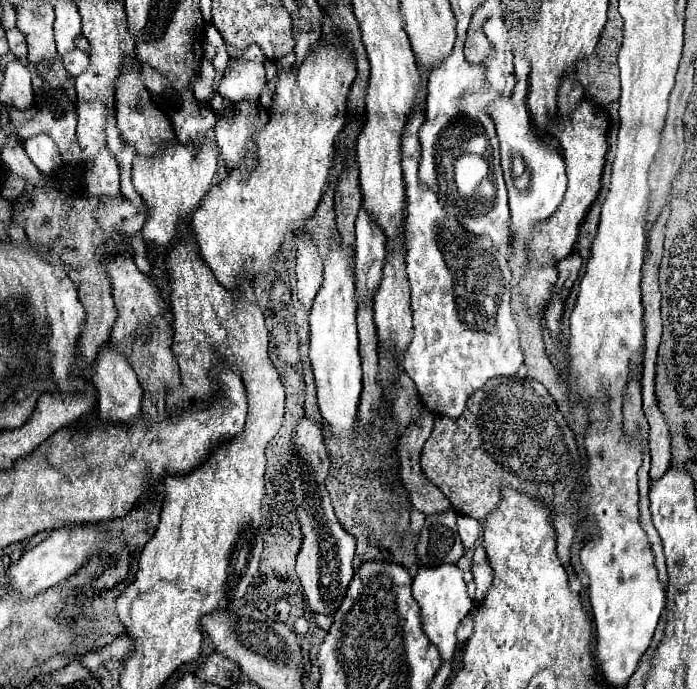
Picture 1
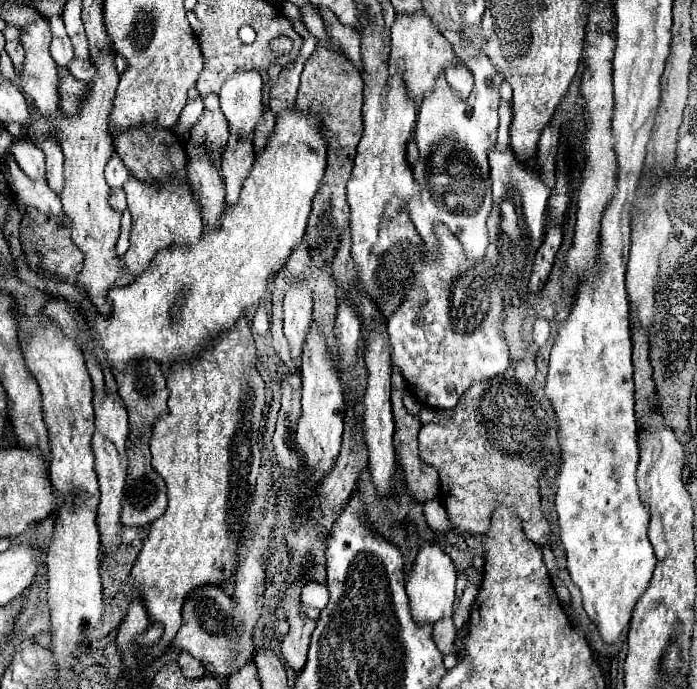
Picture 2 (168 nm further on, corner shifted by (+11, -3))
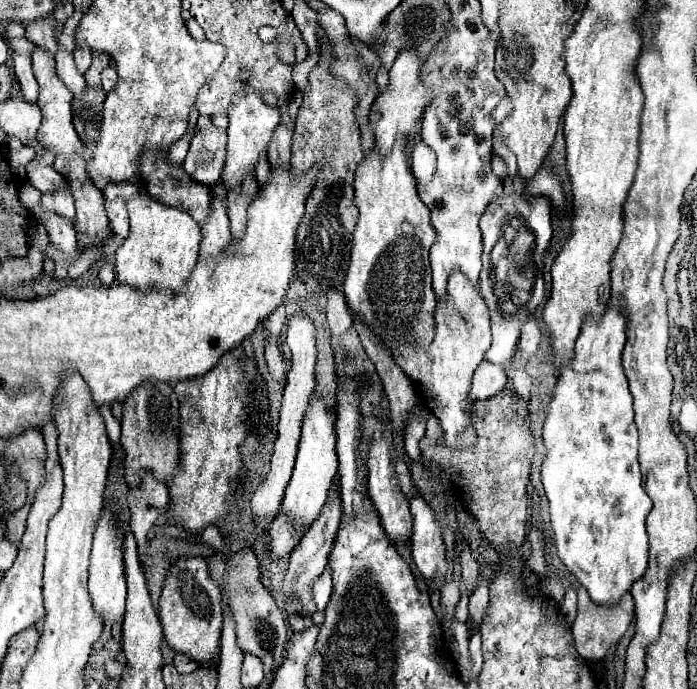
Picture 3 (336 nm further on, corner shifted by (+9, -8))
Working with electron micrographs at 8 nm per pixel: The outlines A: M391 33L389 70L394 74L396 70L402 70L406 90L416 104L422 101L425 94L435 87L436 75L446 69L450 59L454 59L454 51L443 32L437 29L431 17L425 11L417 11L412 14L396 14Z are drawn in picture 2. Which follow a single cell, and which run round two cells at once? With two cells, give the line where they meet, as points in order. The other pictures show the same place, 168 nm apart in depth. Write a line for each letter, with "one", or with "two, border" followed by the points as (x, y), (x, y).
A: one

